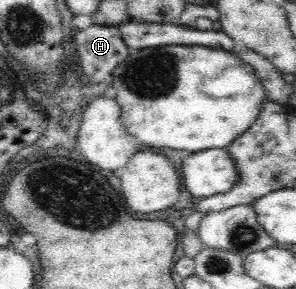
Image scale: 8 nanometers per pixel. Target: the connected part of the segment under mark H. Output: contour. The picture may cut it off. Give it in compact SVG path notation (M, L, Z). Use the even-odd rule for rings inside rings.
M93 23L80 29L74 37L80 66L93 84L108 76L129 55L129 47L121 37L119 25L100 26Z

